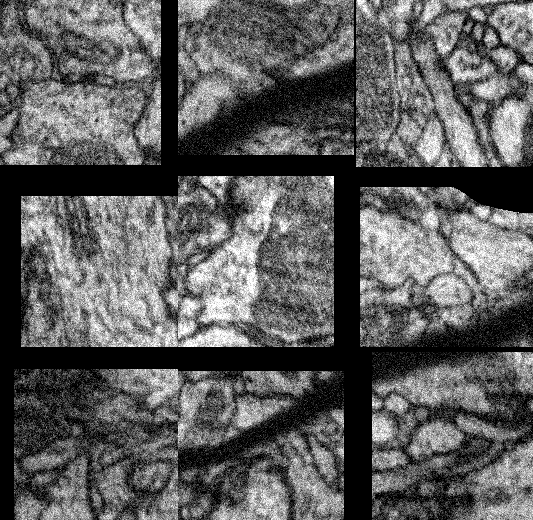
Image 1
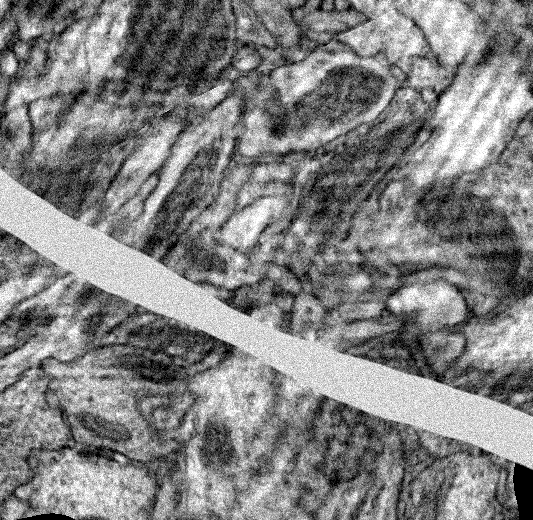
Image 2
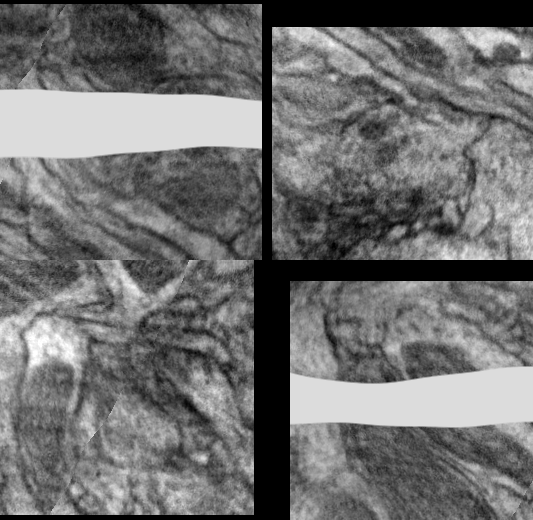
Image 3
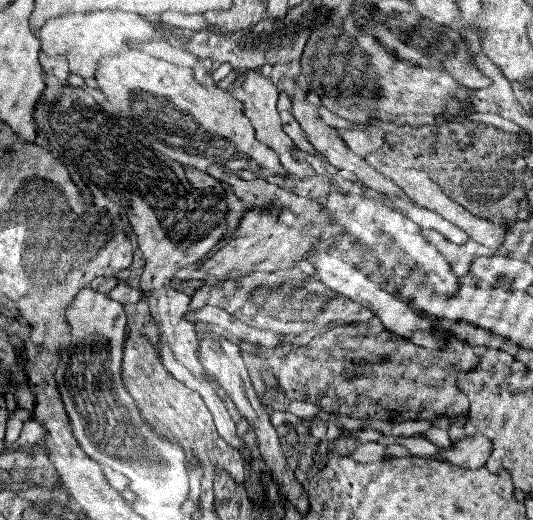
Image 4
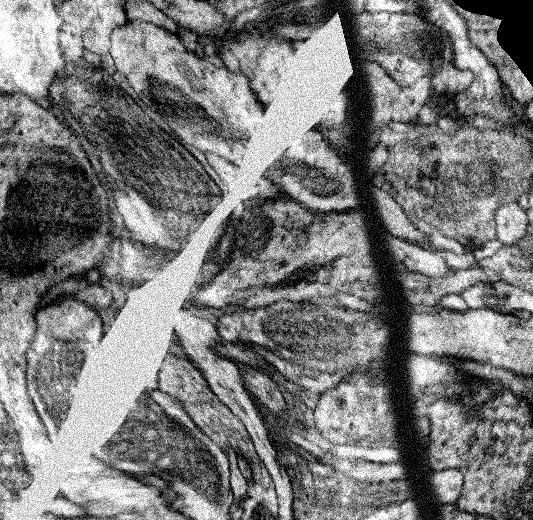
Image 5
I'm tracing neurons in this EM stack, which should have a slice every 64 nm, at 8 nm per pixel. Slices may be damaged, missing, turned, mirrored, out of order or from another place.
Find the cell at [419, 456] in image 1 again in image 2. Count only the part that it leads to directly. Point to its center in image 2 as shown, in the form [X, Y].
[437, 308]

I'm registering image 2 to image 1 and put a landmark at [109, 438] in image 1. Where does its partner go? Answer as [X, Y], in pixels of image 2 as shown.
[411, 455]

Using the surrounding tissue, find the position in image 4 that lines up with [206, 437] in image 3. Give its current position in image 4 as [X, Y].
[233, 416]

